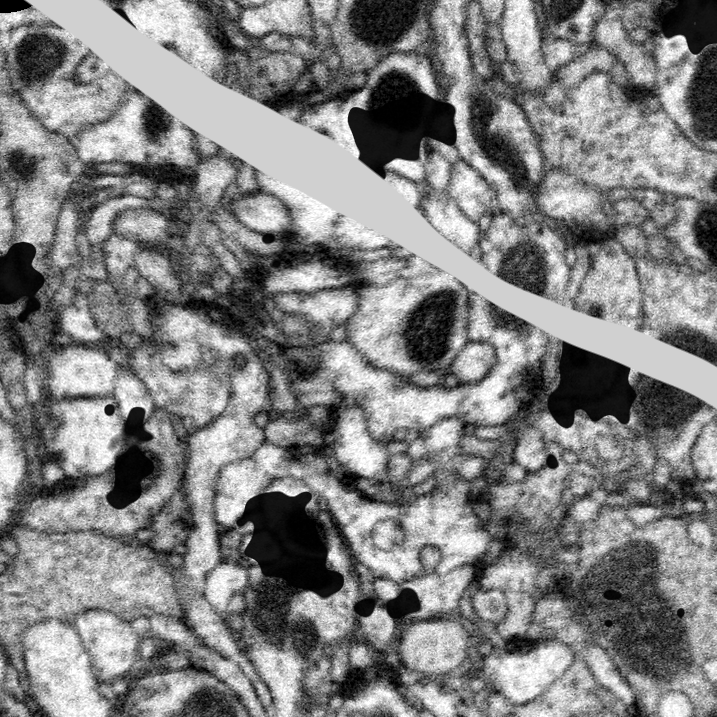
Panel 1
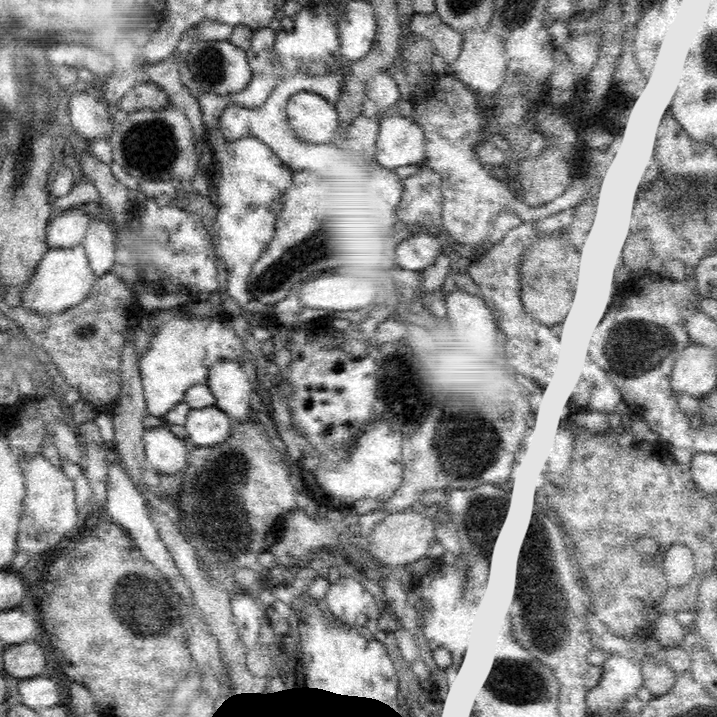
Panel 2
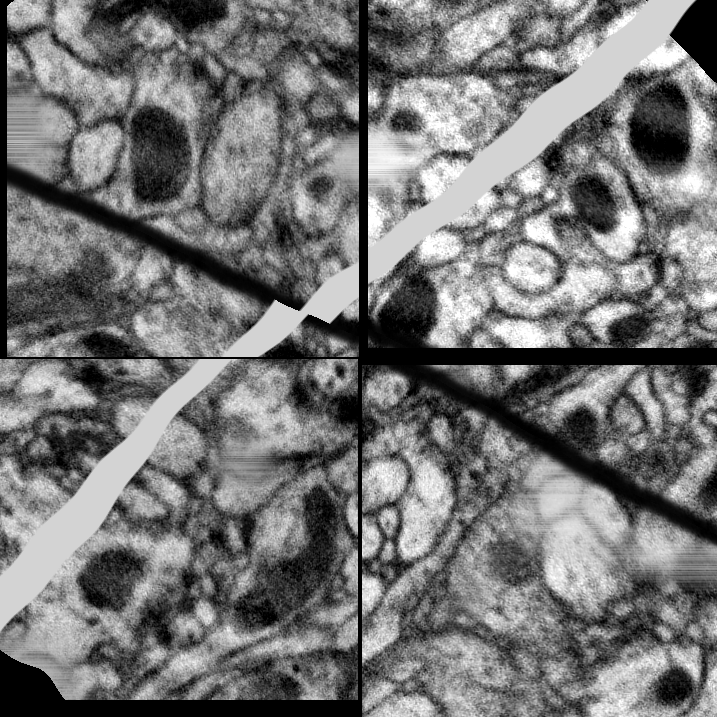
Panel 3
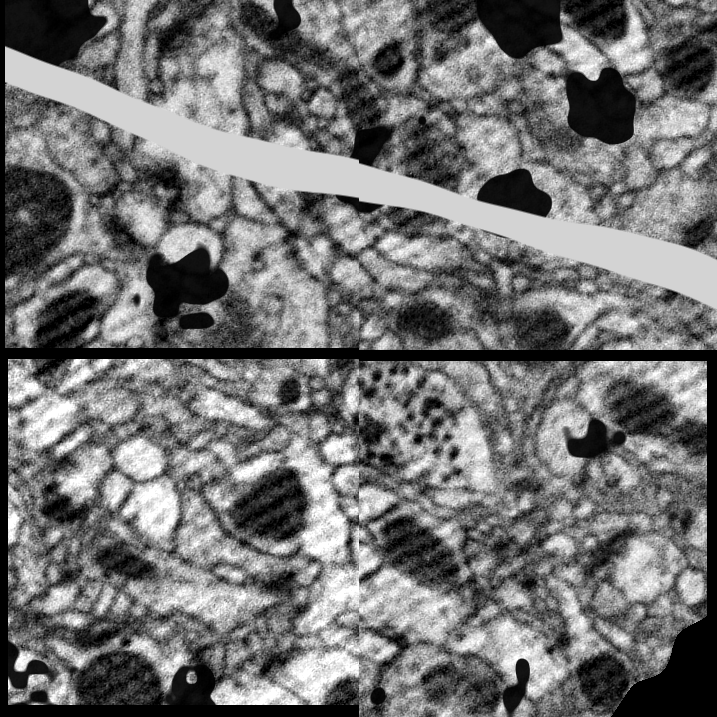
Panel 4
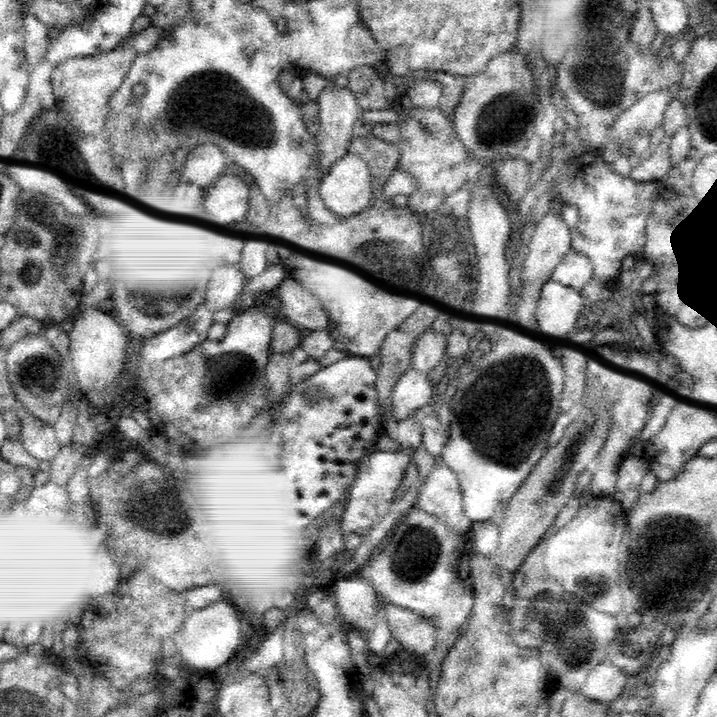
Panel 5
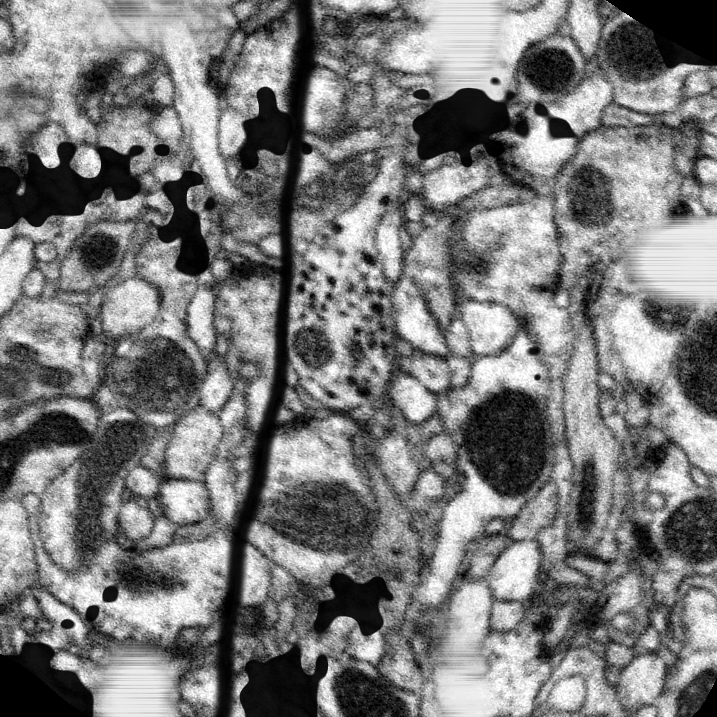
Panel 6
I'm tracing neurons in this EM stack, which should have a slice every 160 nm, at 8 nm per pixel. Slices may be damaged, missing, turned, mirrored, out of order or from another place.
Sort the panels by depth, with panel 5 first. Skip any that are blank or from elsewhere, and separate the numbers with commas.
5, 6, 4, 2, 3, 1

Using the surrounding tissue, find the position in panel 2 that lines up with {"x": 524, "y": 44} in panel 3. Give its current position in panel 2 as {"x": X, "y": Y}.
{"x": 449, "y": 2}

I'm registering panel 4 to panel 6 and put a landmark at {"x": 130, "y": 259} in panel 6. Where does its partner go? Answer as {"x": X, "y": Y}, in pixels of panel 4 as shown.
{"x": 550, "y": 166}

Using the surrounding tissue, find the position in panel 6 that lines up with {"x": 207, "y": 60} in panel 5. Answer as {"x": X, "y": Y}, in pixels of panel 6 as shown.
{"x": 112, "y": 607}

